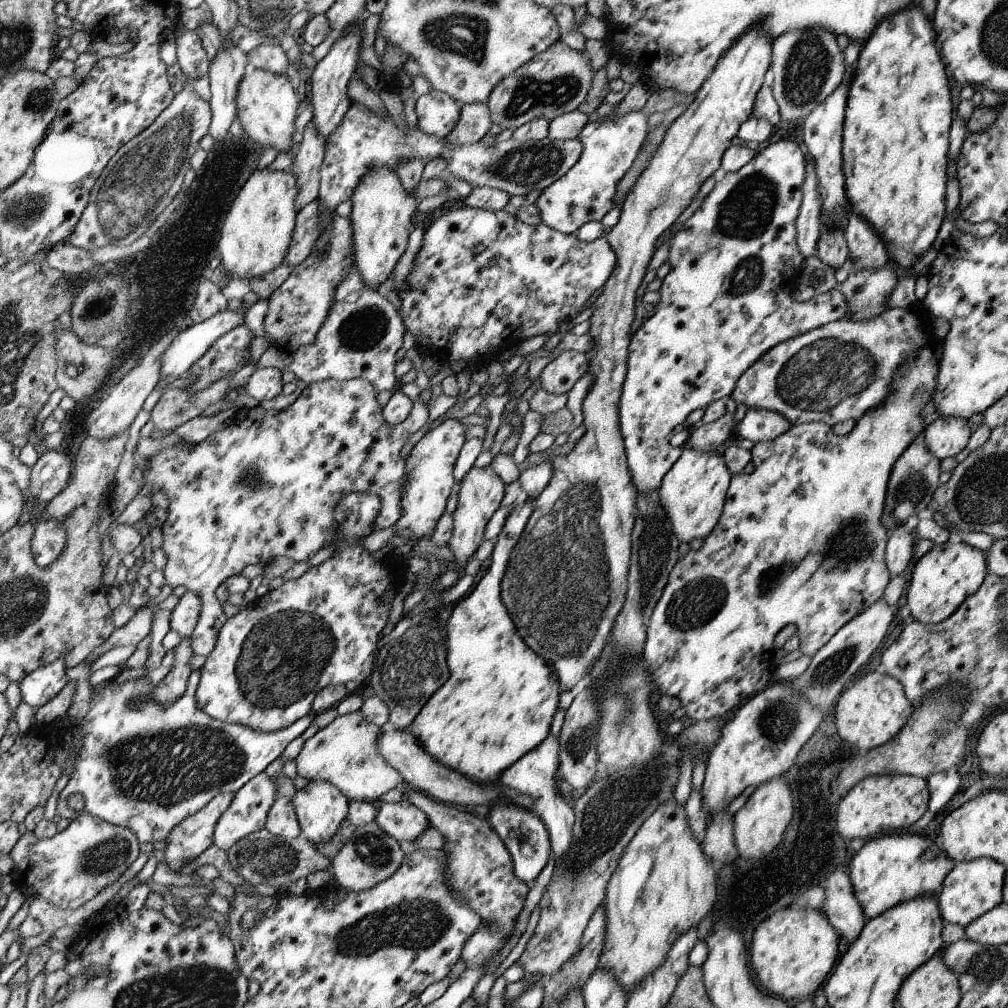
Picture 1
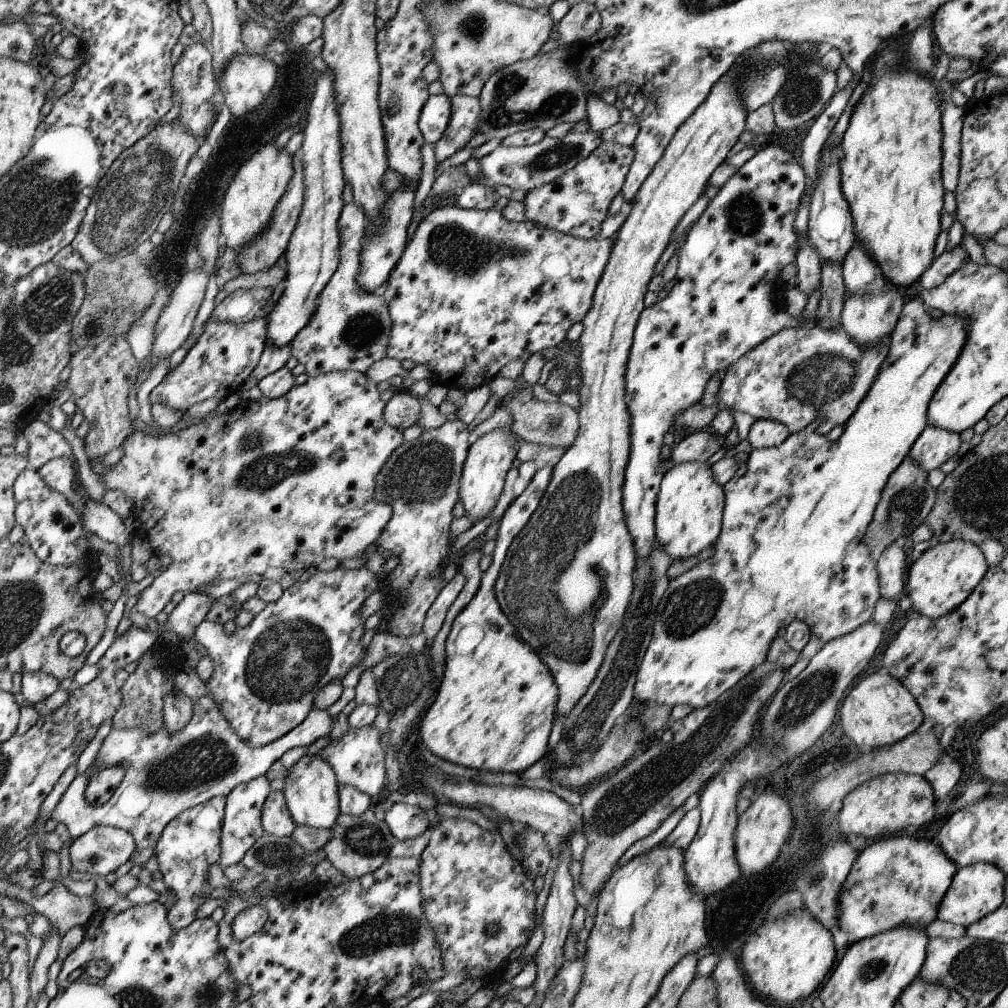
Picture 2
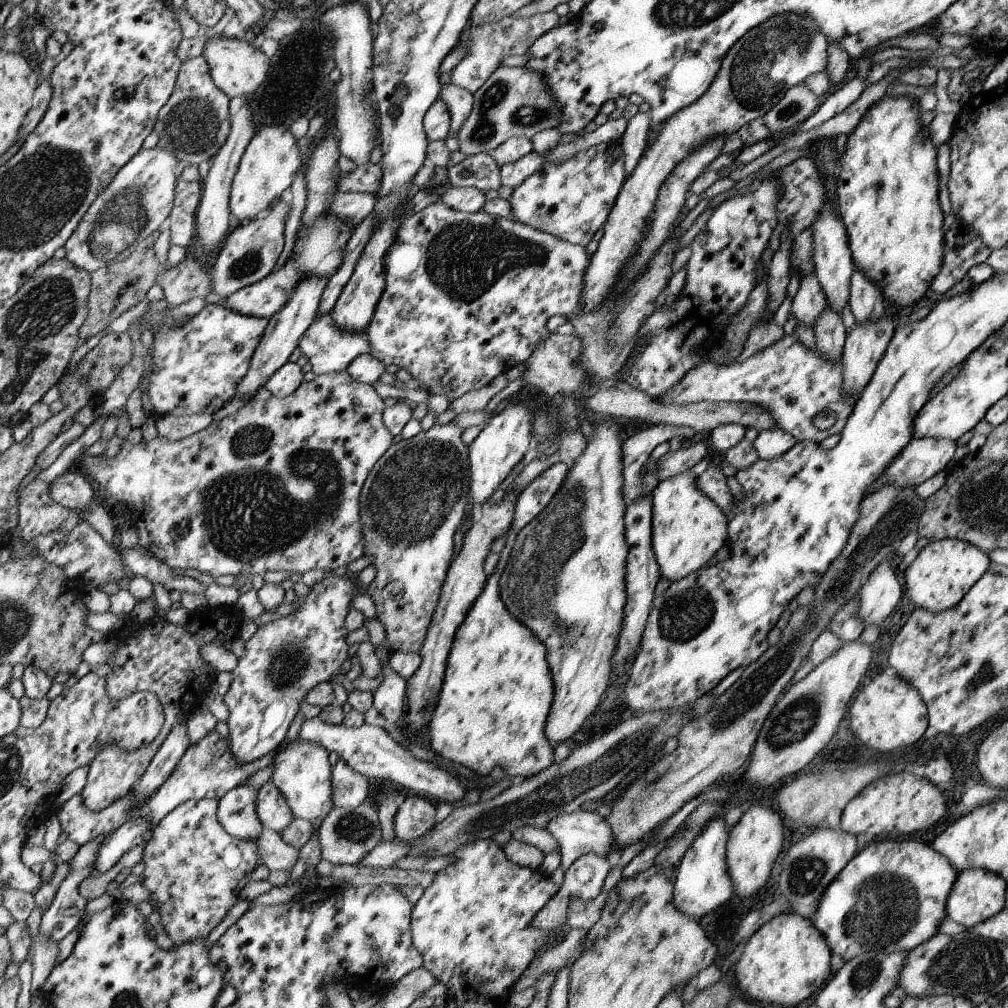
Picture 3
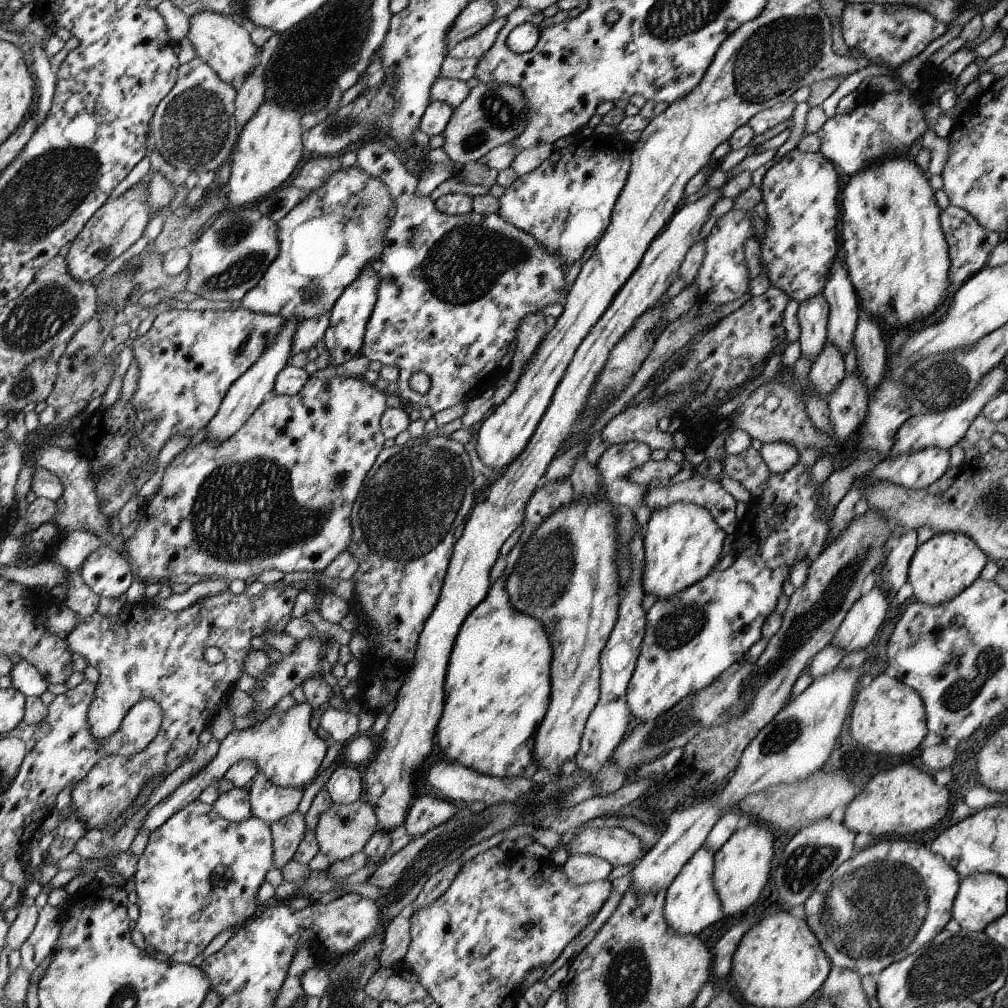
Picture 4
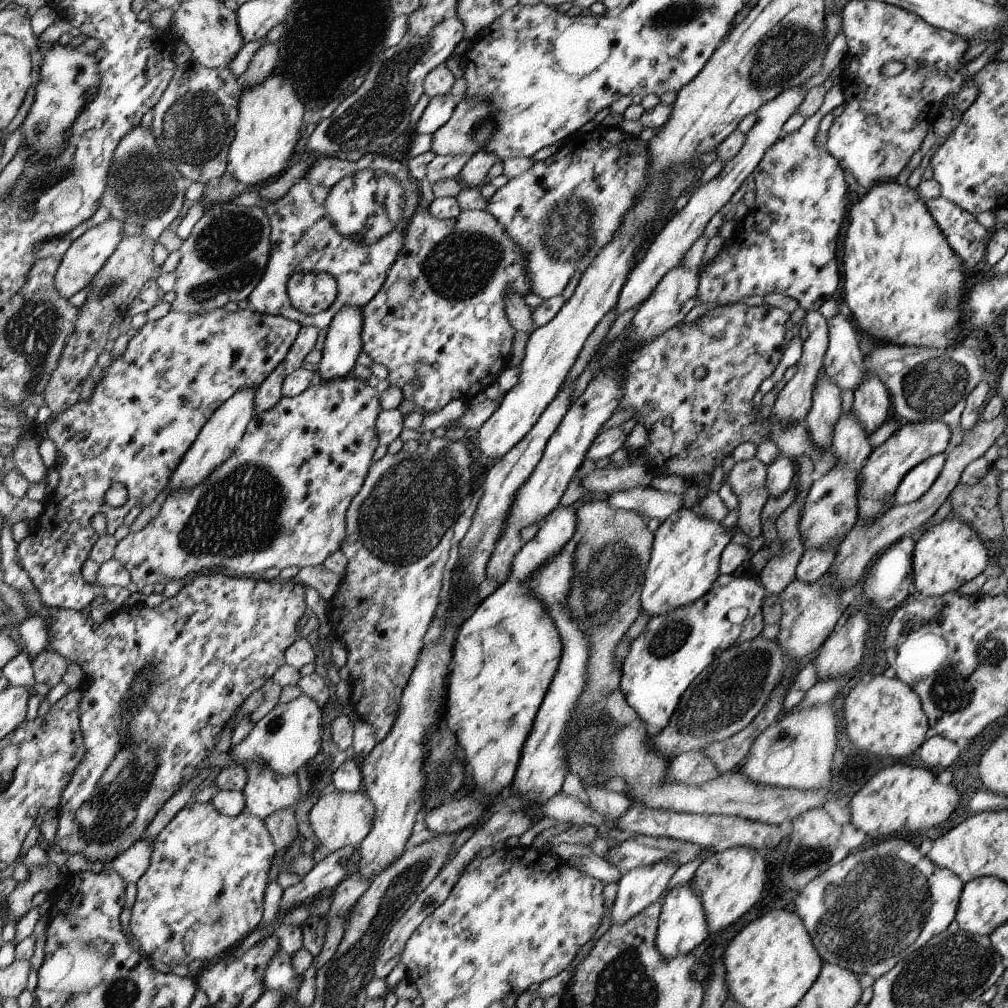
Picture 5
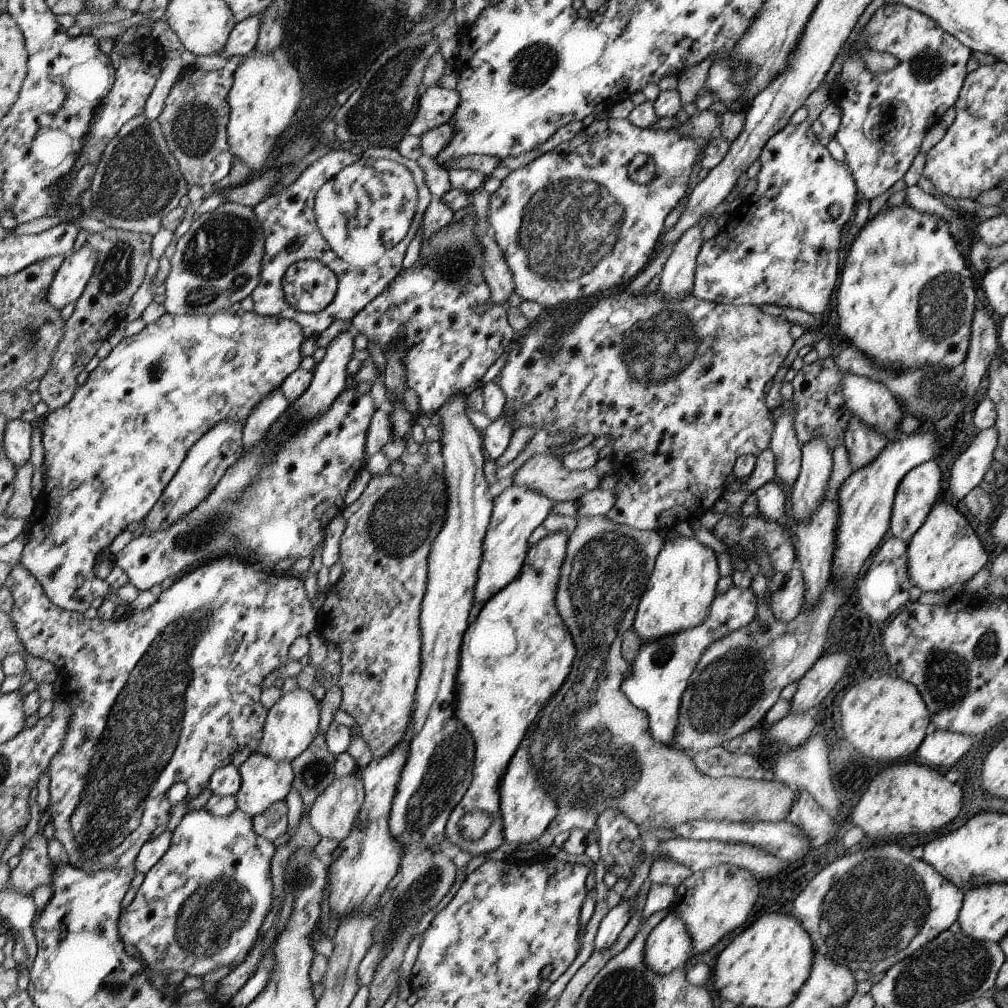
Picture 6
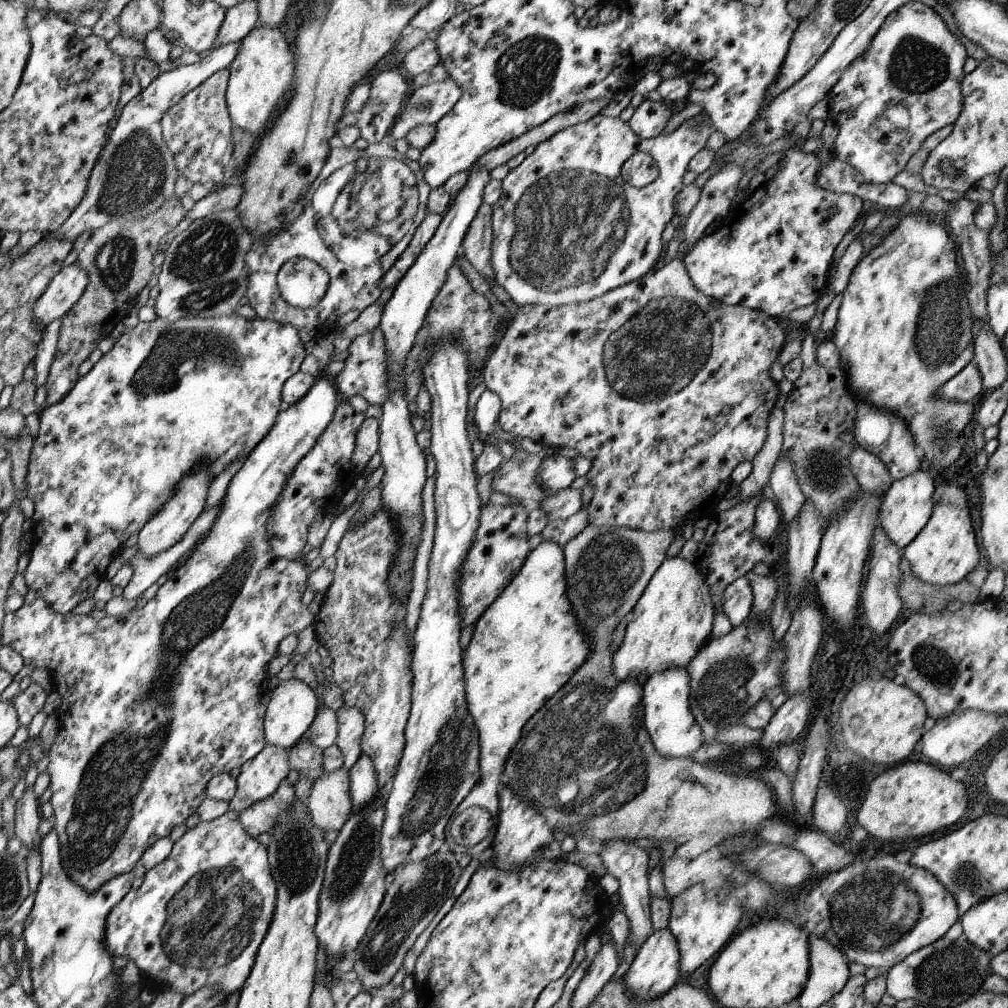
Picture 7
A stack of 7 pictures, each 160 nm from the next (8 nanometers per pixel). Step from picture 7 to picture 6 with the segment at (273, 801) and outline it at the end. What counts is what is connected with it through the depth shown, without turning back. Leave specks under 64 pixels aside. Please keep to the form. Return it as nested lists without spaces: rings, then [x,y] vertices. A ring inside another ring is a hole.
[[[285,801],[275,802],[264,813],[253,816],[253,829],[270,842],[282,836],[287,831],[286,828],[288,828],[288,807]]]

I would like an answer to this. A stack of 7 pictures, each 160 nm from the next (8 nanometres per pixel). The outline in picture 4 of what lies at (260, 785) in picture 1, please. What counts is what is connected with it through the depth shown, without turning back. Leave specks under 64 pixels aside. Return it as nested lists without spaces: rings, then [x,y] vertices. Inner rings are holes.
[[[236,787],[221,794],[213,809],[230,822],[245,821],[253,814],[249,791]]]

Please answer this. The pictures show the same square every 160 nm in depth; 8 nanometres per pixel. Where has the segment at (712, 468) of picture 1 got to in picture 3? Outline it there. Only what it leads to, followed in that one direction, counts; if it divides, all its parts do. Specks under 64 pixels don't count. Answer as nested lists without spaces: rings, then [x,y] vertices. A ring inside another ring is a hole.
[[[690,471],[666,478],[651,492],[652,548],[662,578],[676,582],[705,567],[714,554],[727,544],[727,516],[698,486]]]

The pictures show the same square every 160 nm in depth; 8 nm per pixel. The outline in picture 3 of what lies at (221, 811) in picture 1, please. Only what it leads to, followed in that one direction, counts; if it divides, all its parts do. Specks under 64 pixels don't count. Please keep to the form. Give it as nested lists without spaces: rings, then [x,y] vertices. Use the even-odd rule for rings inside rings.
[[[216,798],[203,801],[190,800],[178,806],[160,825],[151,830],[144,848],[144,872],[142,884],[150,892],[150,903],[160,914],[164,932],[174,944],[193,942],[206,938],[238,902],[240,890],[250,881],[250,874],[261,864],[261,854],[257,842],[241,843],[222,827],[217,816],[220,803]]]

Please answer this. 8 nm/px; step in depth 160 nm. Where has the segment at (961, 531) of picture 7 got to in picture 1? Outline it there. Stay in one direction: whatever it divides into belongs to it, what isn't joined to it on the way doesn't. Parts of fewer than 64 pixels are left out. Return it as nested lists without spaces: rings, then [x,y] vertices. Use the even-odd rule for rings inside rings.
[[[946,541],[941,545],[933,545],[909,571],[908,582],[902,602],[910,607],[915,620],[933,625],[946,620],[955,610],[974,594],[984,582],[988,573],[986,552],[967,543]]]

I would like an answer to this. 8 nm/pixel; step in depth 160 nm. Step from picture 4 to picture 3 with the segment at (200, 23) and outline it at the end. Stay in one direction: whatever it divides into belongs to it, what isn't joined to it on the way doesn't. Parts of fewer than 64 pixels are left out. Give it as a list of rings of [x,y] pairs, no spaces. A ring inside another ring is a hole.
[[[214,36],[204,46],[204,58],[210,66],[210,76],[217,88],[220,88],[229,98],[244,96],[254,93],[266,78],[266,72],[270,70],[272,59],[263,54],[260,49],[251,47],[248,40],[238,38],[226,38],[226,36]]]

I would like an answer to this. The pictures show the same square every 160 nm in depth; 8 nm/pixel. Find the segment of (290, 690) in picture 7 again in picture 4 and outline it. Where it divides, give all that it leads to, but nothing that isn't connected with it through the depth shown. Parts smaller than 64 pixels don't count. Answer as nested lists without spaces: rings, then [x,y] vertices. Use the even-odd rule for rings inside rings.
[[[306,701],[296,703],[286,711],[275,710],[261,723],[253,727],[242,730],[234,729],[219,744],[216,757],[195,776],[181,784],[171,795],[156,805],[148,814],[148,818],[146,818],[146,822],[140,830],[148,829],[152,832],[158,829],[173,814],[200,798],[208,786],[222,780],[231,766],[244,759],[256,763],[258,770],[264,772],[278,786],[304,790],[304,786],[316,776],[316,772],[318,772],[318,768],[320,768],[320,764],[324,762],[324,756],[326,756],[326,744],[312,730],[310,718],[312,718],[312,708]]]

